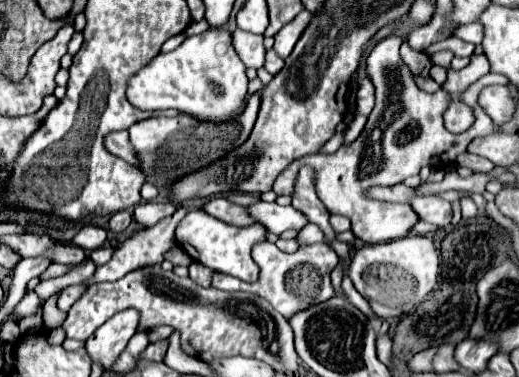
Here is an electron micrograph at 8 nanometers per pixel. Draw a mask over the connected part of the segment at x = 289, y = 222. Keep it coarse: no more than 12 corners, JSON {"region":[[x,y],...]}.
{"region":[[249,206],[255,222],[273,234],[301,230],[309,222],[293,206]]}

